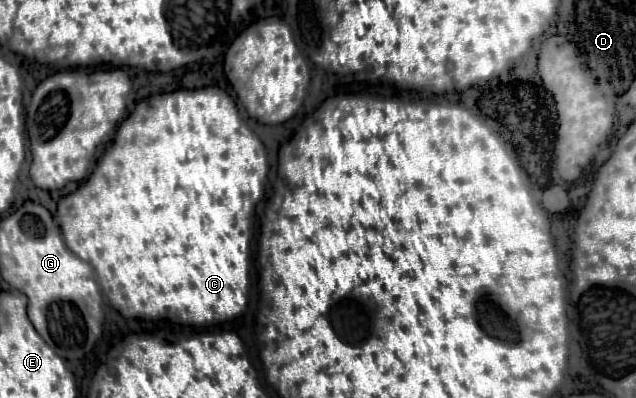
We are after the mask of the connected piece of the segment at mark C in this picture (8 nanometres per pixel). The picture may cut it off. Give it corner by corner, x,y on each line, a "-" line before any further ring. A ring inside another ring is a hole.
216,85
202,89
178,89
172,93
158,93
142,99
136,109
122,121
118,127
112,147
100,157
92,177
86,183
80,183
74,193
62,197
58,201
58,223
66,241
66,247
78,255
82,261
88,261
98,275
98,283
102,287
103,299
120,311
124,317
134,319
170,319
180,325
192,327
210,327
224,323
228,319
244,313
248,303
249,267
250,267
250,215
264,195
264,181
268,173
266,151
254,131
240,119
238,107
234,99

